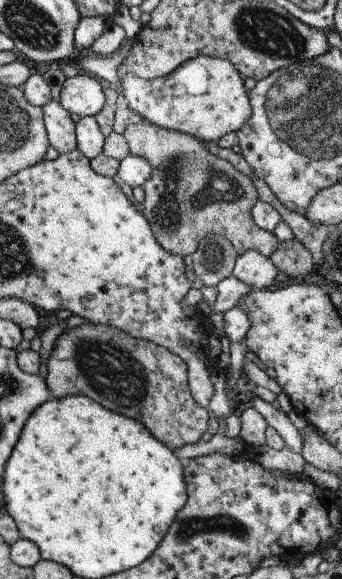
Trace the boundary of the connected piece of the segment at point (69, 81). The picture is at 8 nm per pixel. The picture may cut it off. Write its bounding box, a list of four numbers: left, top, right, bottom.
[58,73,105,118]

